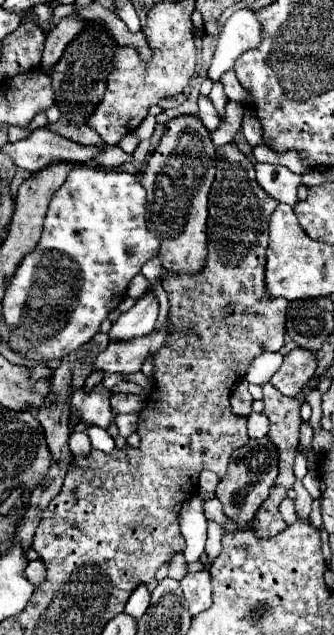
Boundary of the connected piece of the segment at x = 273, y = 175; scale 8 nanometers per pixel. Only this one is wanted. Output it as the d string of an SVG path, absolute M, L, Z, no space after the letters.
M256 163L254 169L256 169L256 177L258 177L260 187L268 195L272 195L280 203L288 203L292 207L296 205L296 201L298 201L298 187L304 185L302 183L302 175L292 173L284 165Z

